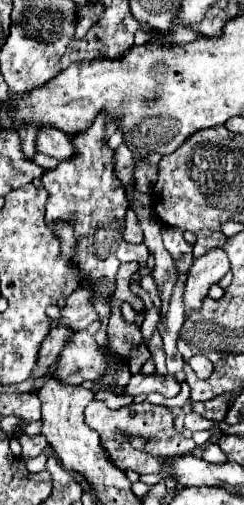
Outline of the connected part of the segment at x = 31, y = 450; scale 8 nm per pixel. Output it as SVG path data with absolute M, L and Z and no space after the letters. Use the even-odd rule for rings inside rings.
M20 435L18 441L20 441L20 445L22 445L20 459L28 459L28 457L42 455L42 453L46 453L46 449L48 449L48 443L46 443L46 439L44 439L42 435L34 435L34 437Z

